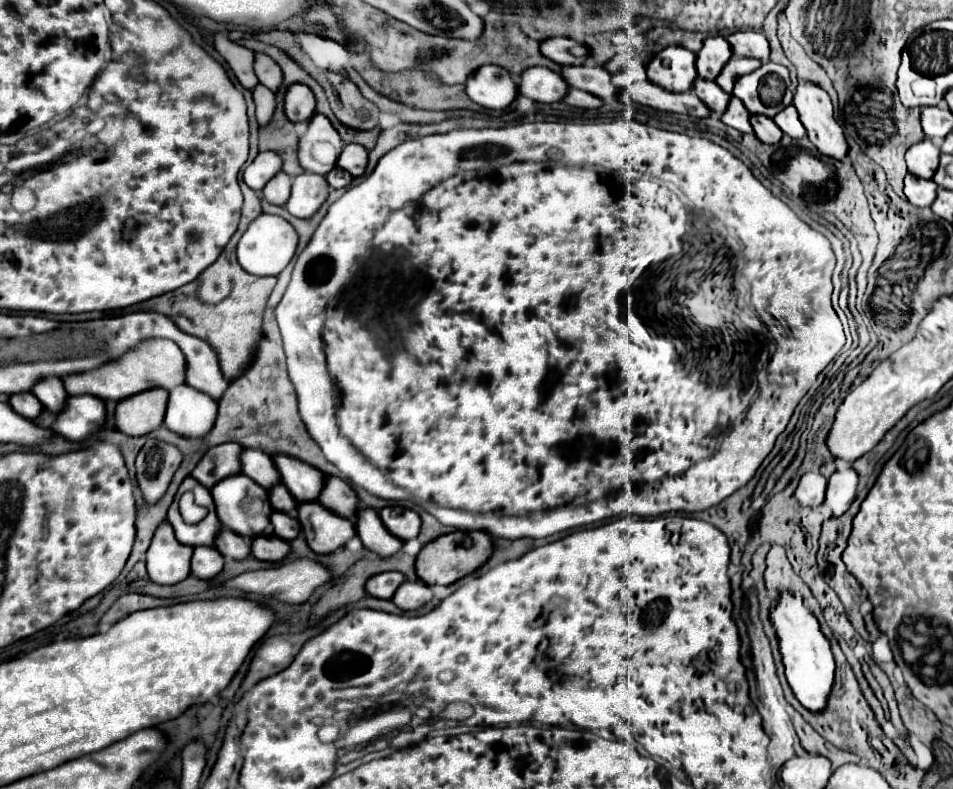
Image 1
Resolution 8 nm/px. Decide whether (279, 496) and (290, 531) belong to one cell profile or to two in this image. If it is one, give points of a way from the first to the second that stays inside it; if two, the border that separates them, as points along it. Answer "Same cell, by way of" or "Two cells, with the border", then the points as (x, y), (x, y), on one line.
Two cells, with the border (273, 511), (281, 511), (282, 513), (288, 513), (288, 515), (293, 516), (296, 515)

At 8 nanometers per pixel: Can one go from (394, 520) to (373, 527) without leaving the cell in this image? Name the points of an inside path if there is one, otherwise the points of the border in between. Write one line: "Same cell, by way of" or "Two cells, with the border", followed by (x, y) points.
Two cells, with the border (379, 512), (380, 519), (386, 526), (386, 529), (398, 539), (405, 541)

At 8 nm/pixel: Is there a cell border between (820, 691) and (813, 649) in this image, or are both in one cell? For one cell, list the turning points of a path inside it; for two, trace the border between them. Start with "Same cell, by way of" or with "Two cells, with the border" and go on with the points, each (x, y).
Same cell, by way of (809, 670)

